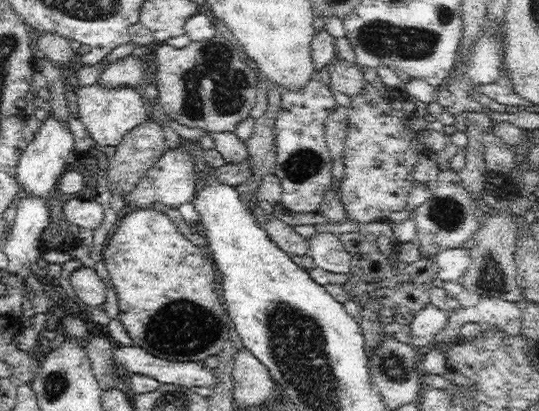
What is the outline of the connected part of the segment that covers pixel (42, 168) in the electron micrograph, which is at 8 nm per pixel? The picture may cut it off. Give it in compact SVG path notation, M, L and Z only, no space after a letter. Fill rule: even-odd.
M54 116L46 118L32 141L27 143L26 149L20 157L16 171L18 189L22 188L25 191L24 196L32 194L46 199L48 193L56 187L61 175L66 172L68 162L75 157L74 151L74 136L72 136L69 126L62 124Z

